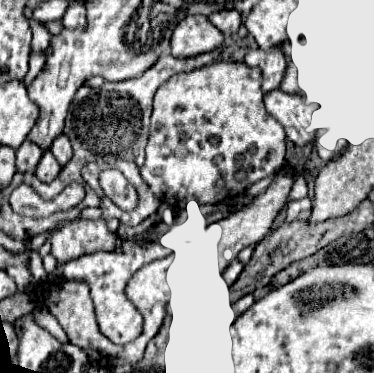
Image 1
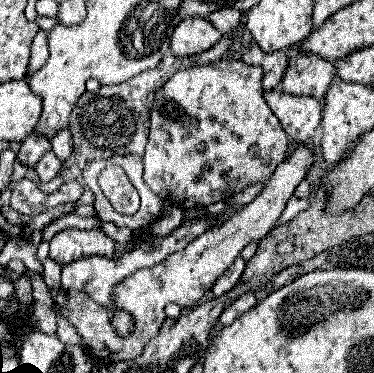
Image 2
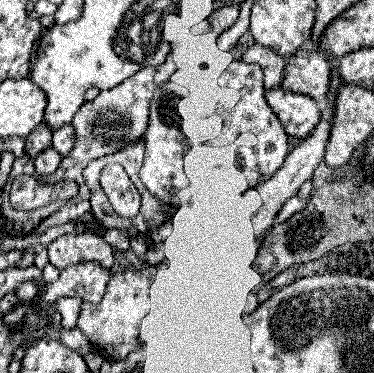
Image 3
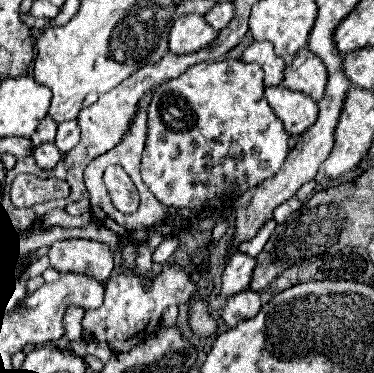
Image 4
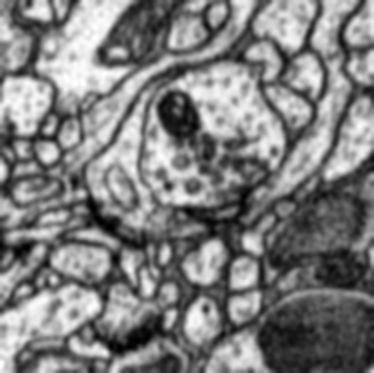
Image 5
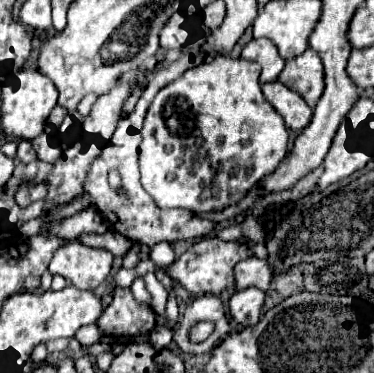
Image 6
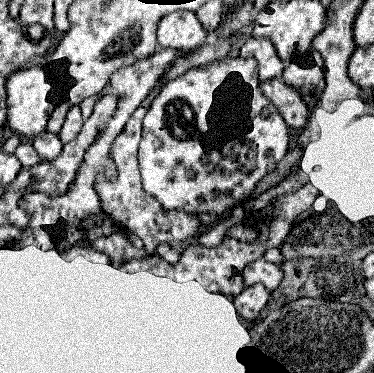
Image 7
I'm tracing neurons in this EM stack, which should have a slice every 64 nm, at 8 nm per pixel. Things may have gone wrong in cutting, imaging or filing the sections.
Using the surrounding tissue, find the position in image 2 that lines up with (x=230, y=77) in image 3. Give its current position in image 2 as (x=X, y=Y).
(x=230, y=77)

